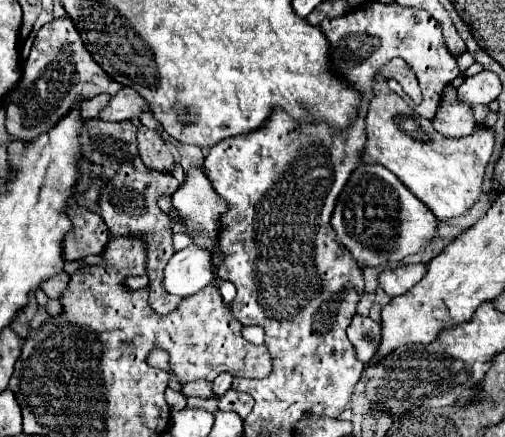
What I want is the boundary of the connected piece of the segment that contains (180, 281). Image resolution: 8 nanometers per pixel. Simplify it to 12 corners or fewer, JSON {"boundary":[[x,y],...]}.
{"boundary":[[191,244],[165,266],[163,286],[185,298],[215,274],[209,252]]}

